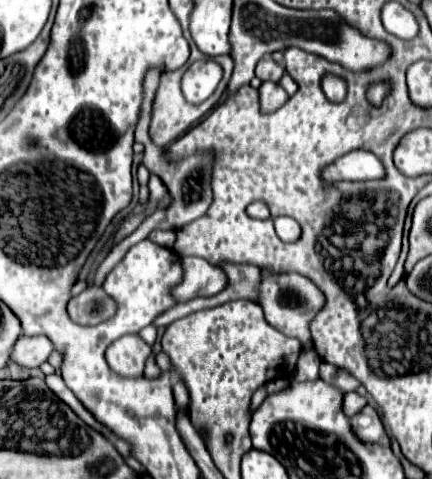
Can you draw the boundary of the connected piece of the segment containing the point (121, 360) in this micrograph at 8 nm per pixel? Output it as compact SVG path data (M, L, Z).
M124 335L106 349L106 361L120 377L140 377L150 353L150 345L138 335Z

